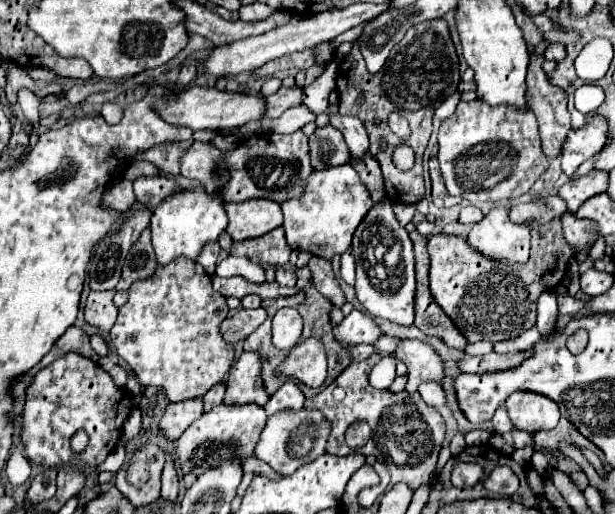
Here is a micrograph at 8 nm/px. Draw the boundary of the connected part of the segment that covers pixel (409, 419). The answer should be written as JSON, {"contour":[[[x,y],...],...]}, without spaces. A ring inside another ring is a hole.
{"contour":[[[374,353],[366,361],[350,363],[350,367],[346,367],[326,389],[306,399],[304,407],[306,409],[318,407],[320,411],[324,411],[326,419],[330,419],[332,431],[328,439],[328,453],[350,455],[354,451],[360,451],[364,455],[374,455],[378,461],[382,461],[390,469],[390,475],[392,475],[390,487],[396,483],[406,483],[412,491],[416,491],[418,487],[428,485],[432,479],[436,459],[442,449],[446,423],[432,405],[422,401],[418,391],[392,393],[390,389],[374,389],[372,385],[368,385],[368,375],[380,359],[382,355]],[[354,421],[366,421],[372,427],[370,441],[362,449],[350,449],[342,443],[346,429]]]}

